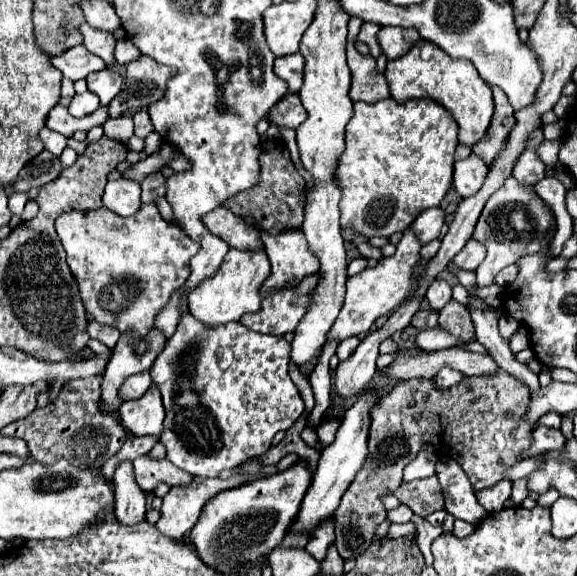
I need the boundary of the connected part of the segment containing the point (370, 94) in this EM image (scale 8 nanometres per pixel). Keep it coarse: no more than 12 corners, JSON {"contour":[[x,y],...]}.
{"contour":[[363,20],[348,22],[350,98],[374,104],[390,98],[376,60],[354,48]]}

